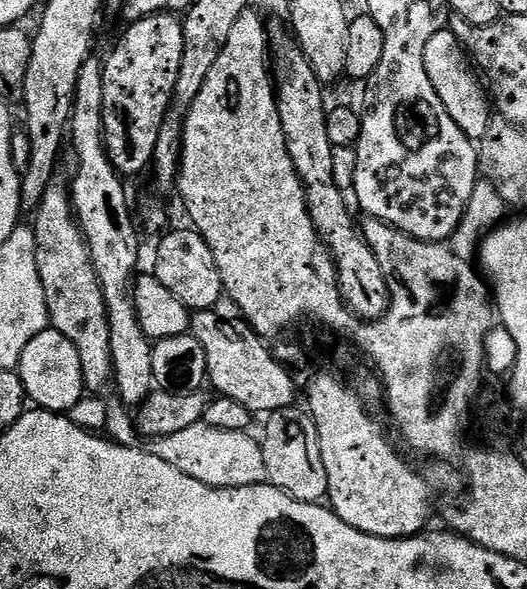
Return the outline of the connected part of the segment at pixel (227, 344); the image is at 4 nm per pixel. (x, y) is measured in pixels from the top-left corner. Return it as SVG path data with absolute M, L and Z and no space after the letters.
M213 309L199 310L190 315L189 334L200 340L200 348L204 348L204 356L208 356L206 376L209 385L214 385L221 397L244 404L244 408L248 408L254 416L291 409L298 394L294 378L286 371L289 369L278 361L275 351L266 347L269 346L267 339L261 338L245 321L229 322L218 313L217 309Z

